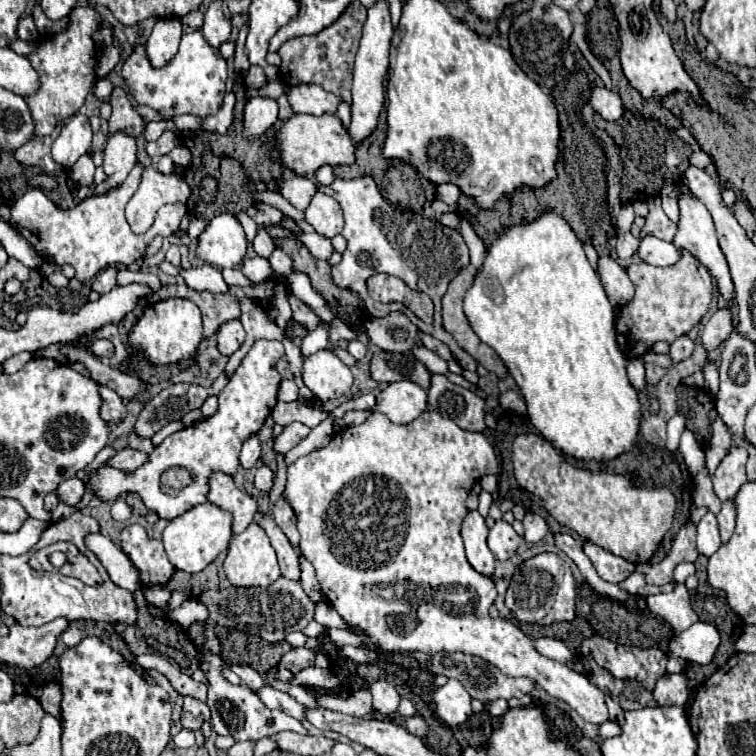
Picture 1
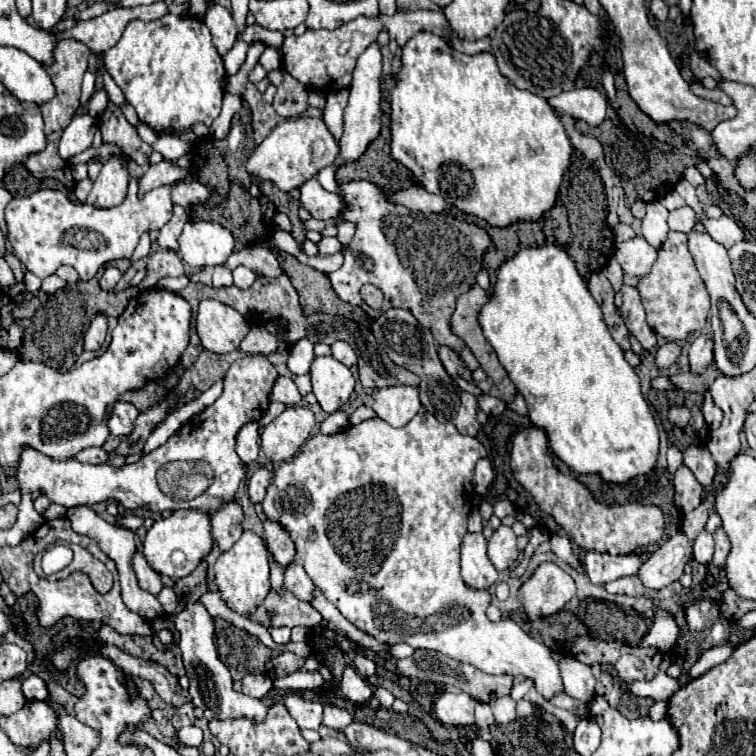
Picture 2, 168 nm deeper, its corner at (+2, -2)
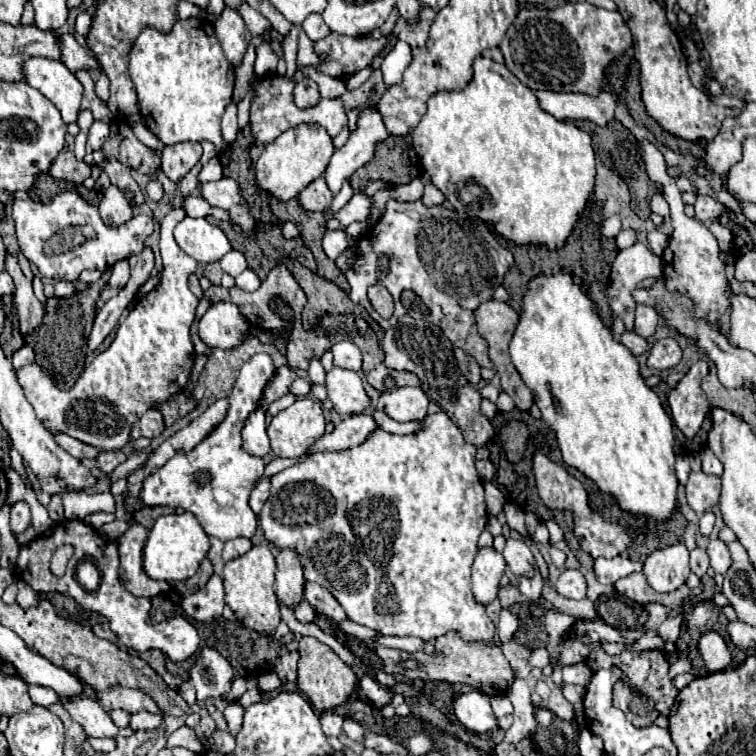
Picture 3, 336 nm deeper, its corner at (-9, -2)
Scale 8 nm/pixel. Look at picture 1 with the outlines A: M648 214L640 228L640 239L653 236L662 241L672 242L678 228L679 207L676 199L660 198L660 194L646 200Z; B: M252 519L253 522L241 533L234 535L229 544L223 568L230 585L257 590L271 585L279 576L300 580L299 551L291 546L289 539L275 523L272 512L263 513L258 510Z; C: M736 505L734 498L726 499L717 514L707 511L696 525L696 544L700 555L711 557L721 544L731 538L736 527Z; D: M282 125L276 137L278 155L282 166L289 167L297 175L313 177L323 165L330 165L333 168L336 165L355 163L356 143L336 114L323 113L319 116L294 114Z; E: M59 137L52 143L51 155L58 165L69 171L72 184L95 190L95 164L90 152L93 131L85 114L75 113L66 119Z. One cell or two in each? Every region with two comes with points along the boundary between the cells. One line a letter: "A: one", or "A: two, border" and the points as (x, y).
A: two, border (662, 198), (661, 207), (663, 212), (677, 224)
B: two, border (252, 522), (258, 524), (270, 540), (270, 545), (276, 554), (281, 575)
C: two, border (716, 514), (717, 527), (722, 543)
D: one
E: two, border (90, 153), (85, 152), (70, 167), (70, 170)

